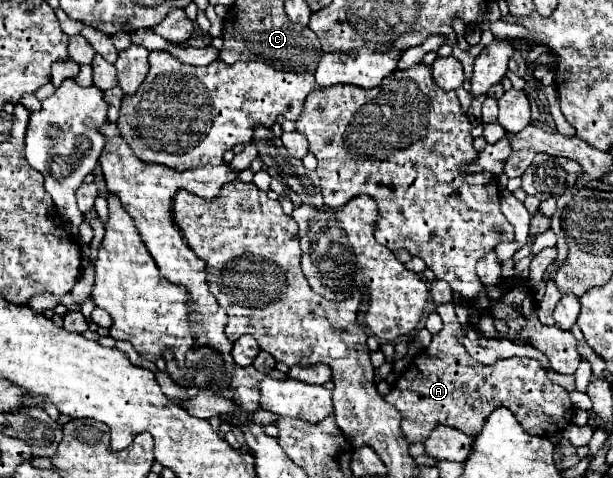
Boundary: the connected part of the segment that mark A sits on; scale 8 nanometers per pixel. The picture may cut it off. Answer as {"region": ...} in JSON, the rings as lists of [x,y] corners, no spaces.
{"region":[[[462,345],[462,353],[452,357],[434,357],[420,351],[406,371],[412,375],[402,377],[386,395],[386,401],[402,413],[402,433],[410,443],[426,441],[436,425],[450,425],[474,435],[480,431],[488,411],[500,405],[508,407],[530,435],[550,437],[572,423],[574,407],[568,391],[552,383],[536,359],[510,357],[498,359],[494,365],[482,365]]]}

